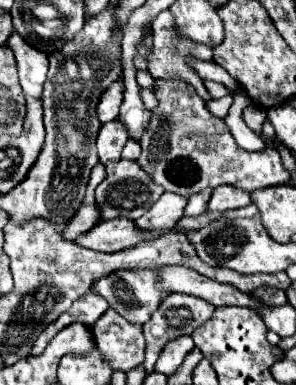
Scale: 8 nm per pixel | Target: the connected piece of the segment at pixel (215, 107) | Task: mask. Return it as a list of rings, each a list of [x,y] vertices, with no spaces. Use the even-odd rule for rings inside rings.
[[[231,94],[219,99],[205,100],[205,104],[207,104],[207,110],[209,110],[211,114],[215,114],[217,118],[223,118],[225,114],[228,114],[232,102],[233,96]]]

